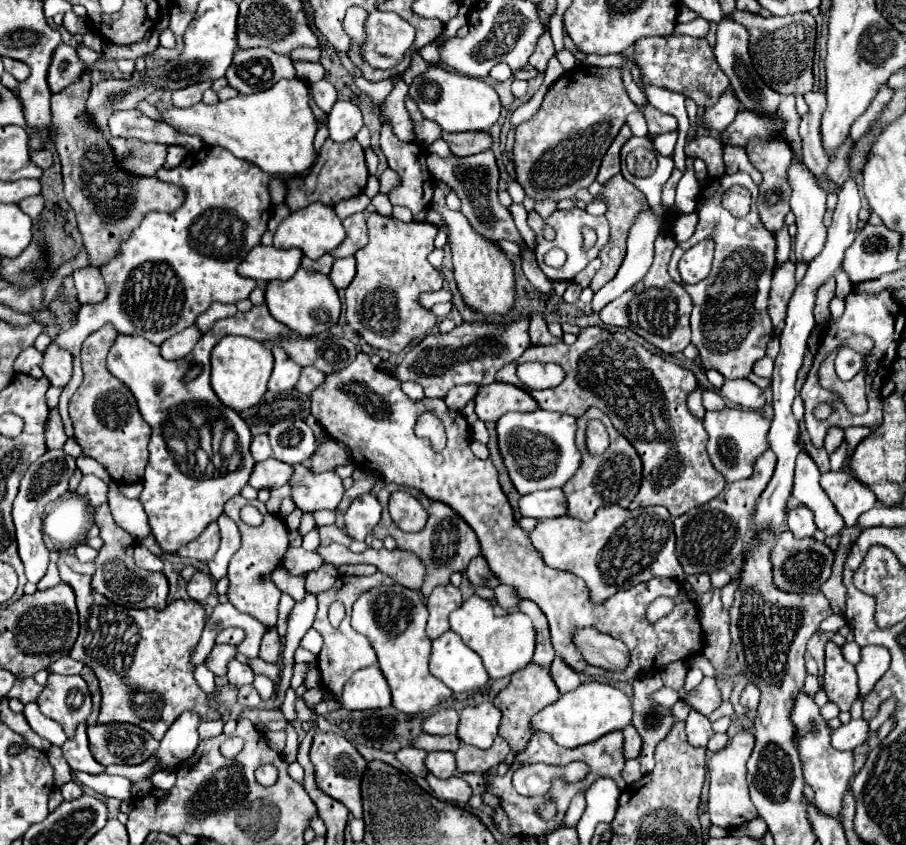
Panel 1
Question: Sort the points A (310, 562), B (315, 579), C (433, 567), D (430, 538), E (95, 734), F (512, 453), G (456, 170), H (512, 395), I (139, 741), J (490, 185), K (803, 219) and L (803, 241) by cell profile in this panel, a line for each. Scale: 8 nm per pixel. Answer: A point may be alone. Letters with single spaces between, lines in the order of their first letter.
A
B
C D
E I
F
G J
H
K L

